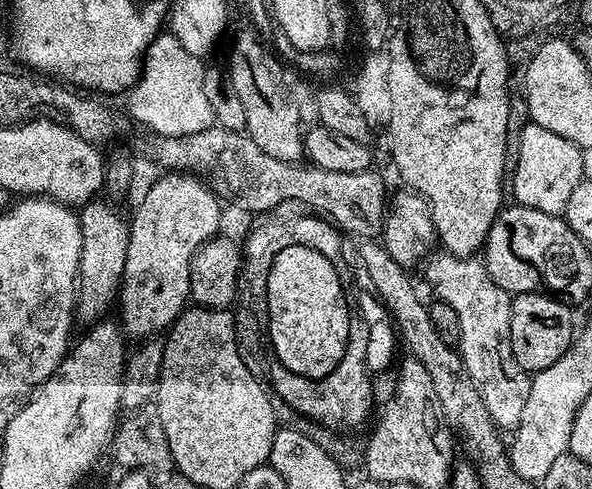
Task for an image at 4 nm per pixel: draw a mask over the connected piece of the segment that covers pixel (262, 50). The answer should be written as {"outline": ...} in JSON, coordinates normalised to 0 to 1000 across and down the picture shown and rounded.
{"outline":[[[424,55],[400,65],[389,106],[385,157],[410,207],[417,276],[459,323],[500,331],[515,317],[505,217],[471,123],[439,84],[441,76]]]}

